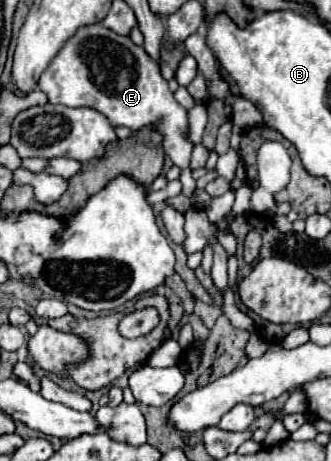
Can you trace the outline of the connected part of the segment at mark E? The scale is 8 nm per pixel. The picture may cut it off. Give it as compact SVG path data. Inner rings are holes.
M102 23L80 27L58 51L54 61L42 73L38 89L48 95L52 105L66 107L90 107L108 117L110 125L124 125L132 131L160 121L160 131L164 135L166 155L182 169L180 181L184 185L182 193L190 197L196 189L196 181L188 169L190 153L194 143L188 139L188 113L176 103L168 89L168 81L160 75L160 63L148 59L144 47L138 47L130 37L116 35L108 31Z

